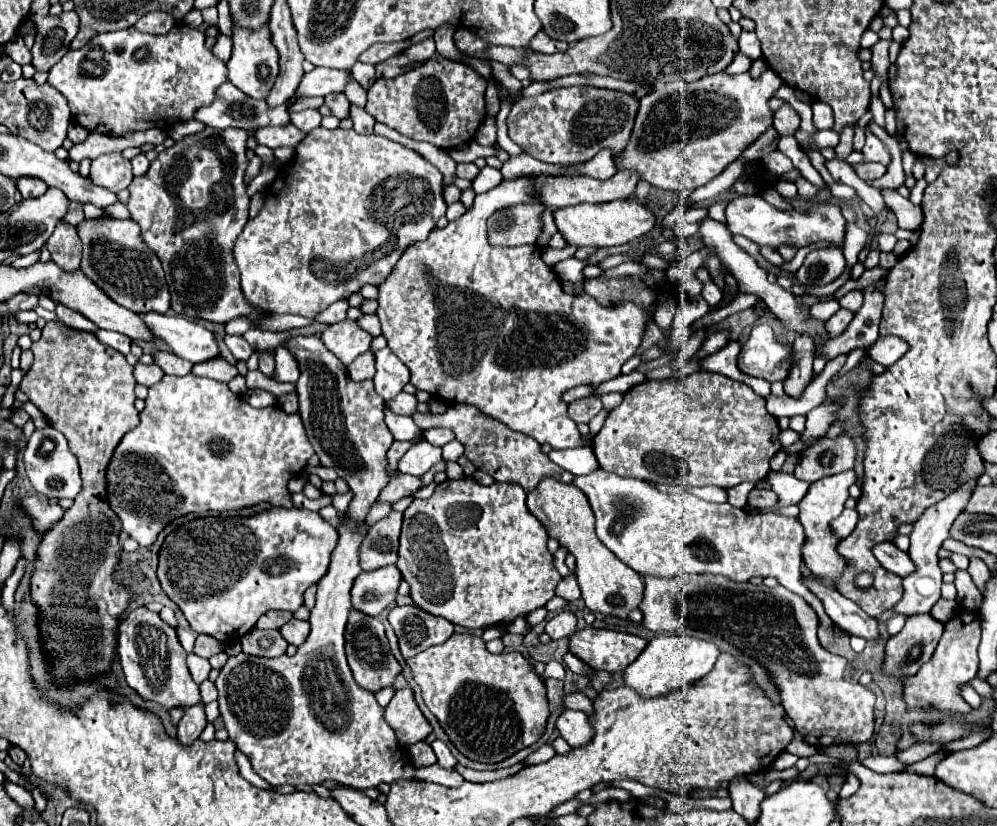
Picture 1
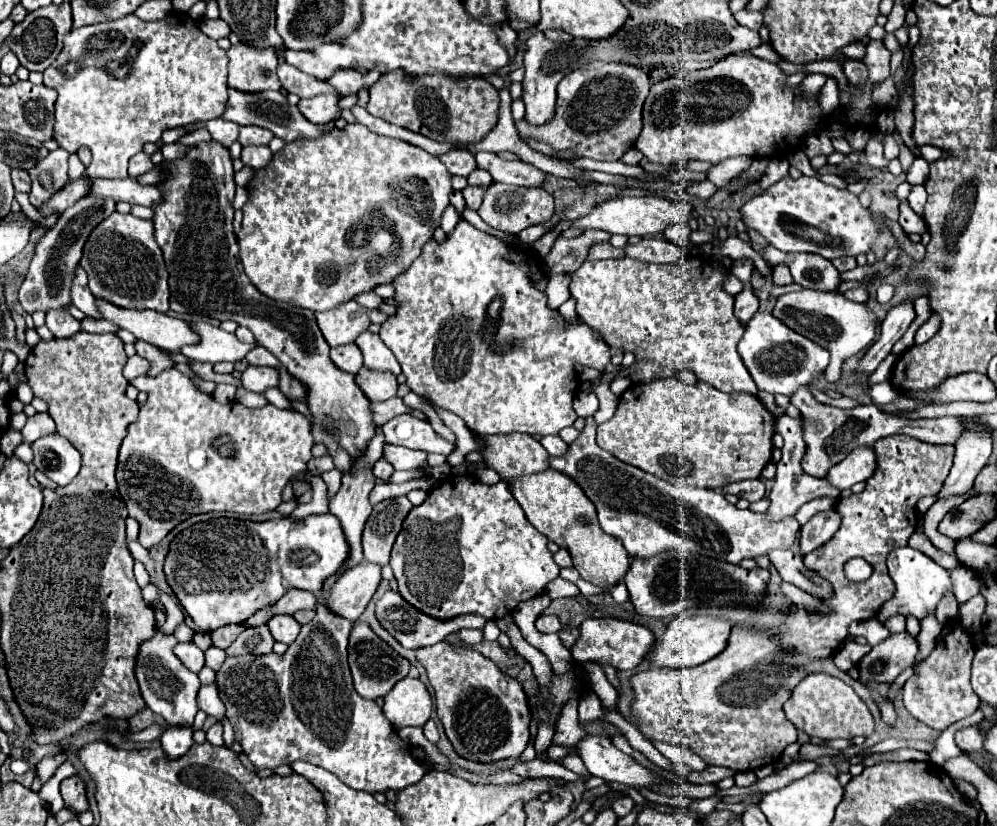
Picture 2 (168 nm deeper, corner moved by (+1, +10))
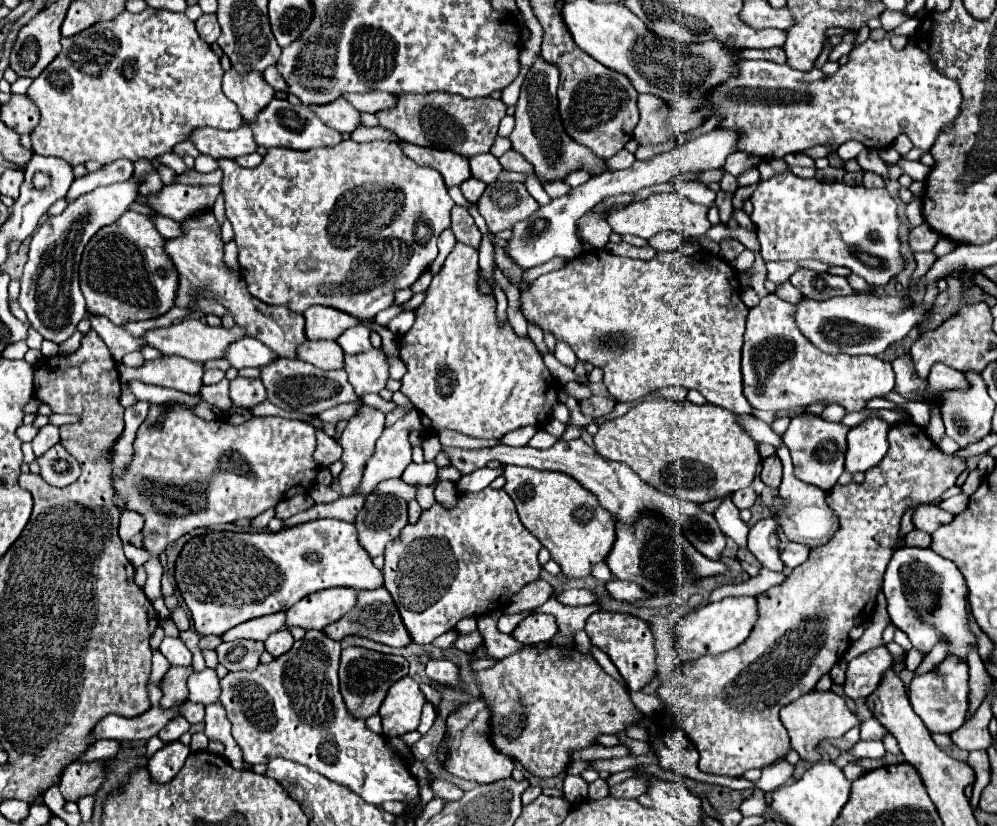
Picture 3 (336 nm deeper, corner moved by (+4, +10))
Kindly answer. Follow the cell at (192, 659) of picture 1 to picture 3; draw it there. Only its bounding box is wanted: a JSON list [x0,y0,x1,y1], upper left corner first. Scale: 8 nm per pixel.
[159,636,193,666]

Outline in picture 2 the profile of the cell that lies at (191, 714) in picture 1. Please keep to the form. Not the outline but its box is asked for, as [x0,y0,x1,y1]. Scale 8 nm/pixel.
[160,728,194,760]

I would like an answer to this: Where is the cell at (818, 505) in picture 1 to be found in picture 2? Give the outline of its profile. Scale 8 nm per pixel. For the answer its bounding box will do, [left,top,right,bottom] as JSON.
[830,446,876,490]

